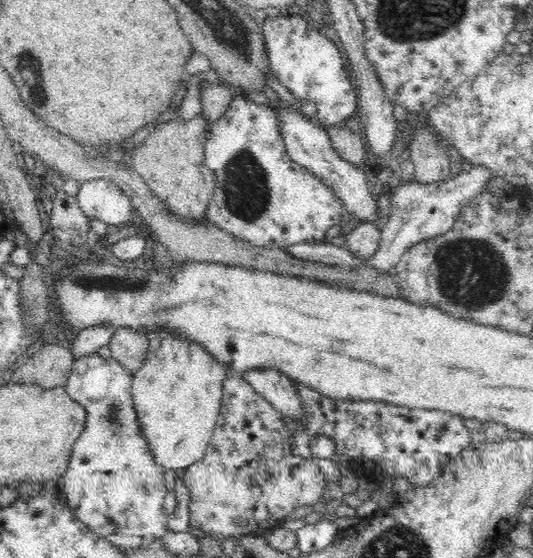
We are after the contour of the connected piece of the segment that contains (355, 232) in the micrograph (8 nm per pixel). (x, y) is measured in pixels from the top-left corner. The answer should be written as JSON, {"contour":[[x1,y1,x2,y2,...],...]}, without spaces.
{"contour":[[362,222,345,235,344,247,348,248,356,258,362,260,372,258,379,248,381,228,372,222]]}

